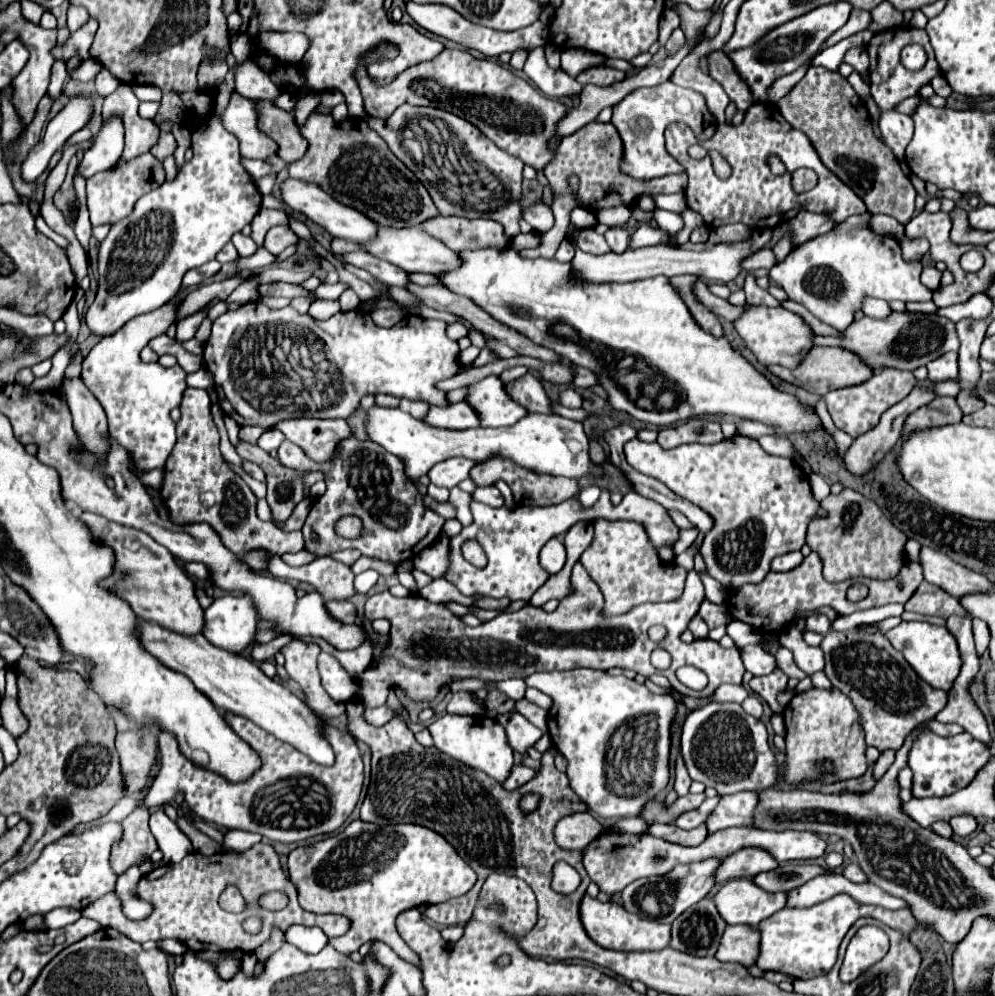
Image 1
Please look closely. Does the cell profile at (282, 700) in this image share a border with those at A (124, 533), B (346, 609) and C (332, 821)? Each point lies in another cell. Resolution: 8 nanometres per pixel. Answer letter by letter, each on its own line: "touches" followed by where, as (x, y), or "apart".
A: touches (169, 629)
B: apart
C: touches (290, 743)

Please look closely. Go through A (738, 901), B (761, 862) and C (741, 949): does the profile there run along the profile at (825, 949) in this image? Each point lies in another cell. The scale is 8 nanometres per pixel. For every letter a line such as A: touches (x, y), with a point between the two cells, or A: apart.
A: touches (771, 915)
B: apart
C: touches (759, 945)

